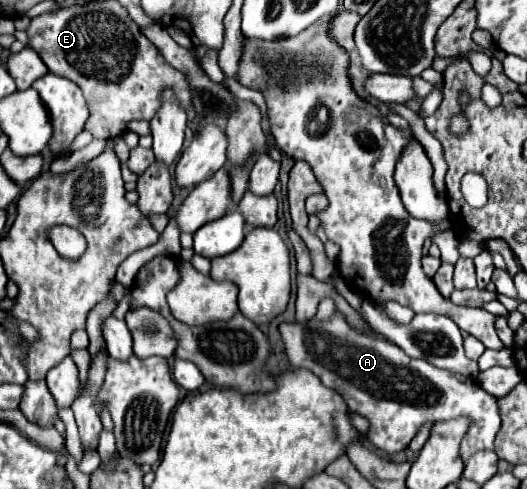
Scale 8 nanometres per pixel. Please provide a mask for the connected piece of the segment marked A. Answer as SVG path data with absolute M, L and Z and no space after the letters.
M335 311L335 319L327 319L327 323L319 323L317 317L307 323L281 323L279 333L289 363L309 369L323 385L341 393L349 409L369 421L367 441L387 455L405 451L423 423L449 421L461 415L473 421L461 441L463 461L481 449L493 449L493 439L501 427L499 407L497 399L489 395L479 381L443 371L425 359L413 359L395 343L353 329L339 311Z

